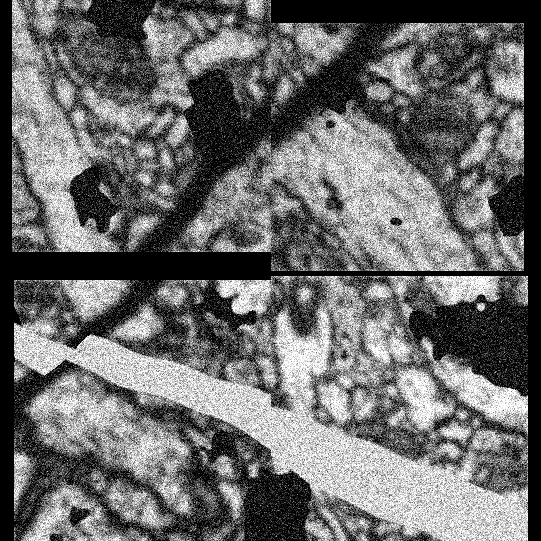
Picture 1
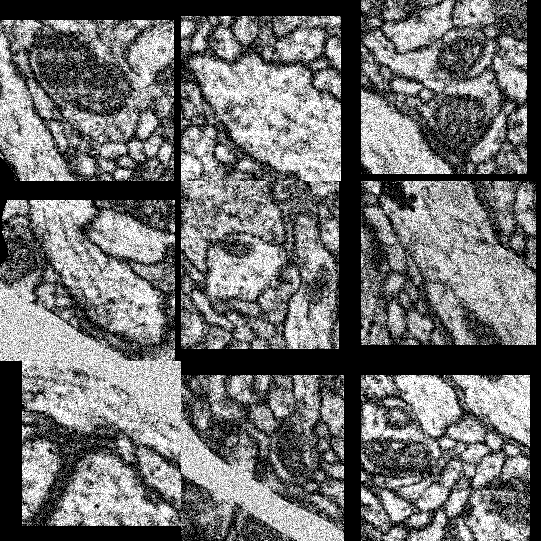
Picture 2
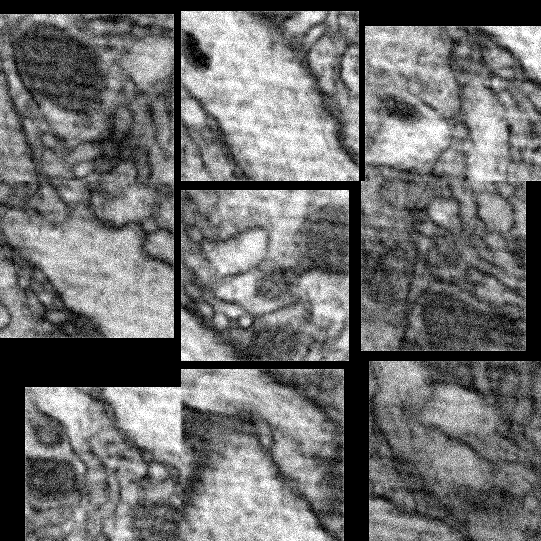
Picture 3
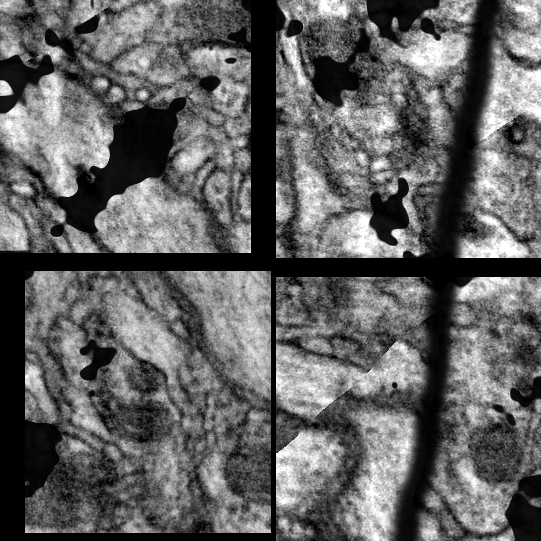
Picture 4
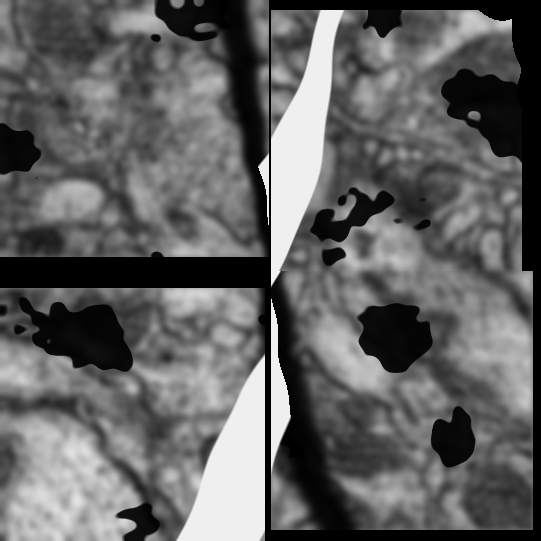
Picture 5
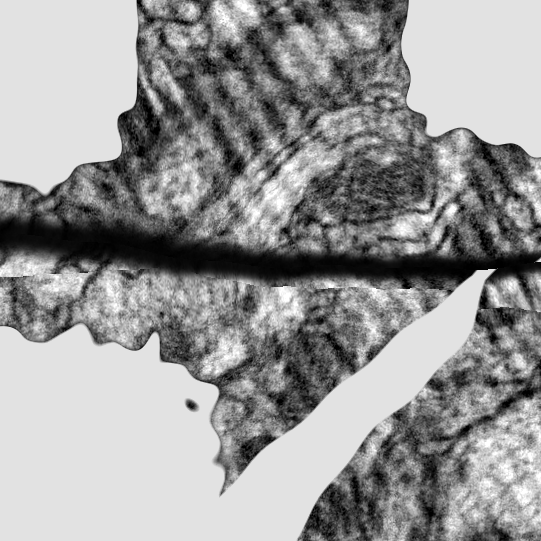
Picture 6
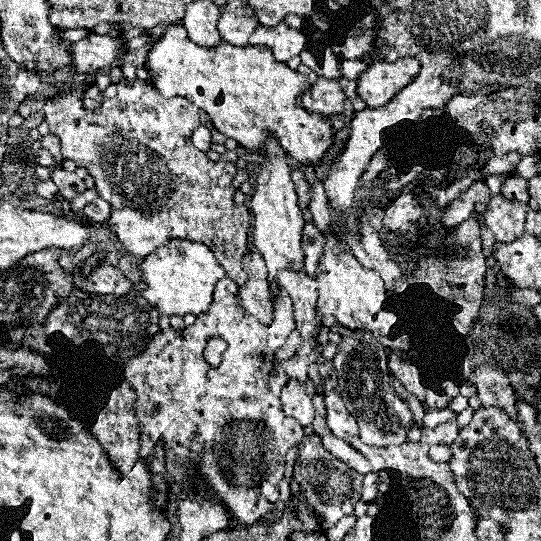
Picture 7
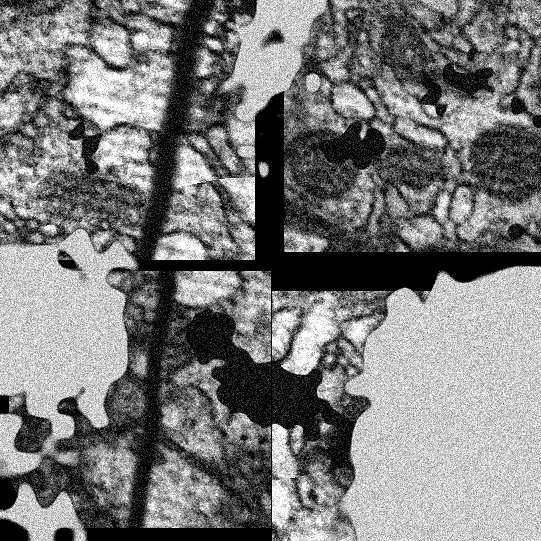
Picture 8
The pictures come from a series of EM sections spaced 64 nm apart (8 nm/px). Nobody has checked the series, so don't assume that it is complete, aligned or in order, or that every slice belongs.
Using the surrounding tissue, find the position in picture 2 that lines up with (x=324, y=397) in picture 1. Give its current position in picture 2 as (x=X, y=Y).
(x=332, y=422)

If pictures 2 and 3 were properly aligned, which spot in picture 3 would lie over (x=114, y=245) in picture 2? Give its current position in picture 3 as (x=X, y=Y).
(x=456, y=424)

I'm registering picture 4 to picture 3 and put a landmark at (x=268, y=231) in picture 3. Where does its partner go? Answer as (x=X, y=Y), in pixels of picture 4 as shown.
(x=162, y=3)

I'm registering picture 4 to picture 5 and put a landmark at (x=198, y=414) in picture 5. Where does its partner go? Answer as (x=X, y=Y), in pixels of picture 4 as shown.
(x=468, y=401)

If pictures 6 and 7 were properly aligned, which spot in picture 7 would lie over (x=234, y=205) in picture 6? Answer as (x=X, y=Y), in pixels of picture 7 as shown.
(x=374, y=266)

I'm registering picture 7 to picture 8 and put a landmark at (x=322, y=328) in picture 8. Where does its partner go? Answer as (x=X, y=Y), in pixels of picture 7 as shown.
(x=425, y=92)

